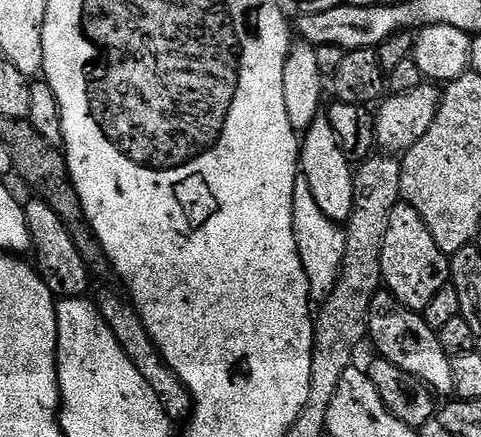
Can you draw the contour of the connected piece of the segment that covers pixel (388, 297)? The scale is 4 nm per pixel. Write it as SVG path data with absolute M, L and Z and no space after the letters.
M386 289L376 292L369 305L367 335L369 343L371 341L379 350L376 351L378 358L397 365L397 369L405 369L405 373L420 379L436 396L454 396L451 356L445 353L438 334L423 320L420 312L396 303L395 296Z

